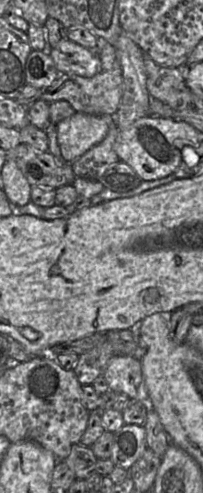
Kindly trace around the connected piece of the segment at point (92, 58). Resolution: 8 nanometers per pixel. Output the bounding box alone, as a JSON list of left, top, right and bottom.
[48,38,101,77]

